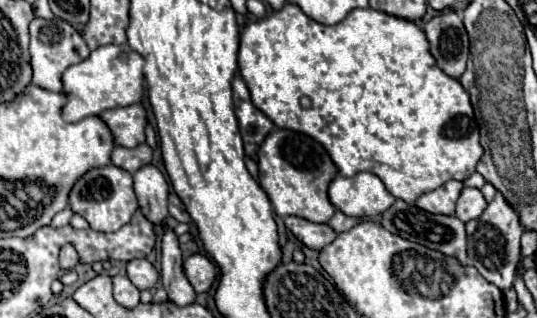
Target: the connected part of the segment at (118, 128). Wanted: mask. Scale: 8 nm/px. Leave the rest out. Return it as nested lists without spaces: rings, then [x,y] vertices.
[[[134,103],[128,107],[108,109],[100,117],[112,129],[116,145],[136,147],[136,145],[146,141],[144,129],[146,129],[148,117],[146,117],[146,109],[140,103]]]

